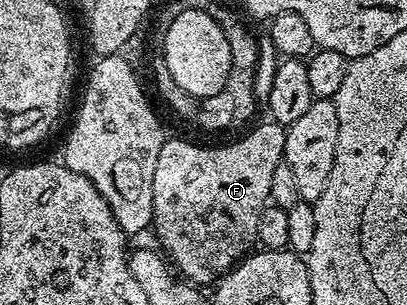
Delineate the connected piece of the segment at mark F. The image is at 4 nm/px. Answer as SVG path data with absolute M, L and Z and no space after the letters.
M265 120L265 125L260 125L257 129L249 128L241 141L236 141L233 145L220 145L217 149L203 149L200 145L195 145L192 141L172 141L165 140L161 153L158 154L158 163L154 167L154 199L152 200L152 223L151 228L156 229L156 237L160 240L159 248L170 258L171 264L177 265L181 278L187 279L197 287L211 286L220 280L237 261L241 260L245 255L253 252L254 246L257 244L256 236L258 235L258 215L262 215L264 206L270 201L270 182L274 175L274 167L278 167L278 163L284 159L284 135L285 126L277 125L275 121Z

